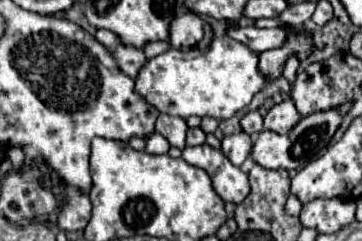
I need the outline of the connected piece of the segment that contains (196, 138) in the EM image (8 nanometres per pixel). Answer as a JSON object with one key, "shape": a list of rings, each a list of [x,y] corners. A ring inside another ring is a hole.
{"shape":[[[188,128],[186,146],[198,146],[198,144],[204,144],[204,140],[206,140],[206,134],[202,132],[202,128]]]}

